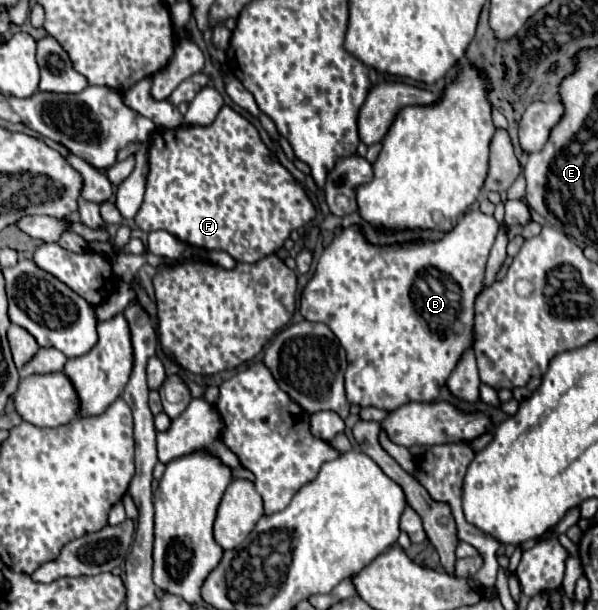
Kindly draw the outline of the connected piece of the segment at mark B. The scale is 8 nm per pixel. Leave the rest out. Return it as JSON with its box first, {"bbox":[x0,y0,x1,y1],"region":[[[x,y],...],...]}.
{"bbox":[301,211,499,411],"region":[[[467,211],[457,227],[437,243],[405,243],[381,249],[369,245],[357,227],[343,229],[333,239],[303,291],[301,313],[307,321],[325,323],[345,347],[349,361],[345,371],[349,403],[395,411],[411,401],[431,403],[439,397],[459,357],[473,345],[473,303],[483,291],[483,269],[497,231],[499,223],[493,215]]]}

